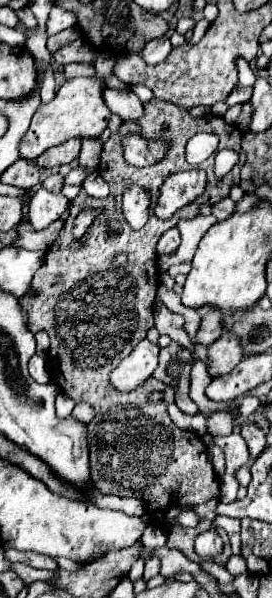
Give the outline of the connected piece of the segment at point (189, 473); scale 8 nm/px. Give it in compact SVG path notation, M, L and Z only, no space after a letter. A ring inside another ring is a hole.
M150 99L148 103L144 103L144 115L142 119L138 121L124 121L122 127L112 133L104 143L102 143L102 153L100 153L100 175L102 179L110 185L110 197L106 199L94 199L94 197L88 197L88 195L78 195L76 199L72 199L72 205L70 205L70 211L68 211L68 219L64 221L64 227L58 235L58 239L50 245L50 249L46 251L46 257L44 257L44 263L42 267L38 269L38 275L34 275L34 281L32 285L38 289L36 295L28 295L24 299L20 299L20 305L22 309L28 313L28 327L32 333L38 333L38 331L46 331L48 337L50 337L50 349L48 349L48 359L50 359L50 377L52 381L60 387L62 393L70 395L76 403L90 403L96 411L96 417L86 425L88 427L88 449L90 449L90 471L92 471L92 479L114 479L114 491L100 491L102 495L118 495L118 497L138 497L140 501L146 503L148 507L148 513L162 525L168 521L168 543L166 547L170 549L178 549L182 551L190 561L196 561L200 563L202 557L196 555L194 551L194 535L200 535L204 531L208 531L212 527L212 521L216 517L216 505L220 501L220 479L214 469L212 469L212 463L208 459L208 449L206 445L202 443L200 435L196 435L194 431L184 431L184 429L178 429L172 419L168 417L166 413L166 405L174 401L174 391L172 387L162 387L162 399L152 403L146 395L146 403L140 403L144 399L144 395L136 395L136 393L120 393L120 391L114 391L110 387L110 371L130 353L130 349L134 347L134 339L132 339L132 333L126 331L126 329L140 329L140 341L146 337L148 329L154 327L154 299L156 299L156 289L158 289L158 265L156 265L156 243L158 239L162 237L164 231L176 227L176 223L180 218L185 220L192 220L198 215L198 207L208 203L208 205L214 205L218 203L220 199L228 197L230 189L234 185L240 183L240 167L244 165L244 153L240 149L240 139L242 139L242 131L236 127L236 125L226 125L222 117L214 117L214 115L208 115L208 117L190 117L190 113L182 107L176 107L172 103L166 103L166 101L158 101L158 99ZM164 121L168 121L168 129L162 133L164 137L170 139L170 151L168 155L152 165L152 167L134 167L134 165L128 165L124 161L124 155L122 155L122 145L120 145L120 137L130 133L130 131L144 131L146 135L154 135L158 133L158 129L162 129ZM200 131L208 131L208 133L216 133L220 137L220 145L218 149L224 149L224 147L230 147L234 151L240 153L240 163L222 179L222 181L216 181L214 177L214 171L212 171L212 163L214 163L214 155L202 163L202 169L208 173L208 185L206 185L206 191L204 195L194 201L190 207L182 207L170 221L160 221L156 215L154 215L154 205L156 205L156 199L158 199L158 191L164 183L164 179L168 175L174 175L178 171L186 171L190 169L186 159L184 159L184 147L188 143L190 137L194 137L196 133ZM128 183L140 183L144 187L150 189L150 195L152 195L152 207L150 207L150 219L148 223L142 227L142 229L132 229L124 215L122 215L122 189L124 185ZM98 207L104 207L104 211L96 217L96 221L92 223L92 227L86 231L86 237L76 241L74 243L74 237L72 237L72 223L74 223L74 217L78 215L78 211L82 209L98 209ZM124 253L128 257L126 265L120 265L120 267L114 267L112 265L112 259L116 255ZM186 507L194 507L194 511L202 517L200 525L194 527L194 529L182 529L178 525L172 525L170 521L170 515L174 519L176 513L180 513L180 509L186 509Z

